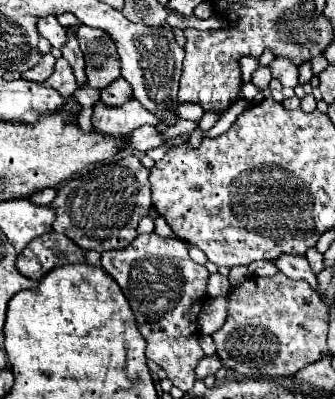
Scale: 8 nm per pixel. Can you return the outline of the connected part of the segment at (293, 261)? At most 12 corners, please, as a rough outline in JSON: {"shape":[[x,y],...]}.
{"shape":[[282,255],[274,259],[286,277],[306,279],[316,287],[306,257]]}

